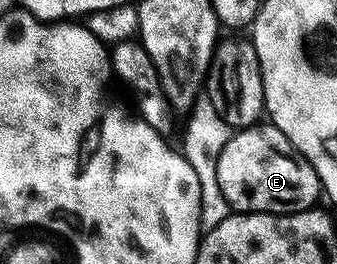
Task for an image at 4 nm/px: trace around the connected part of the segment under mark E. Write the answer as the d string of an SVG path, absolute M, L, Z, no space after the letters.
M263 122L253 126L243 127L231 135L228 146L218 159L216 178L220 182L220 190L224 198L230 203L234 212L267 212L277 216L287 216L293 212L308 212L320 200L320 185L318 175L313 166L306 161L288 142L288 138L275 124Z

